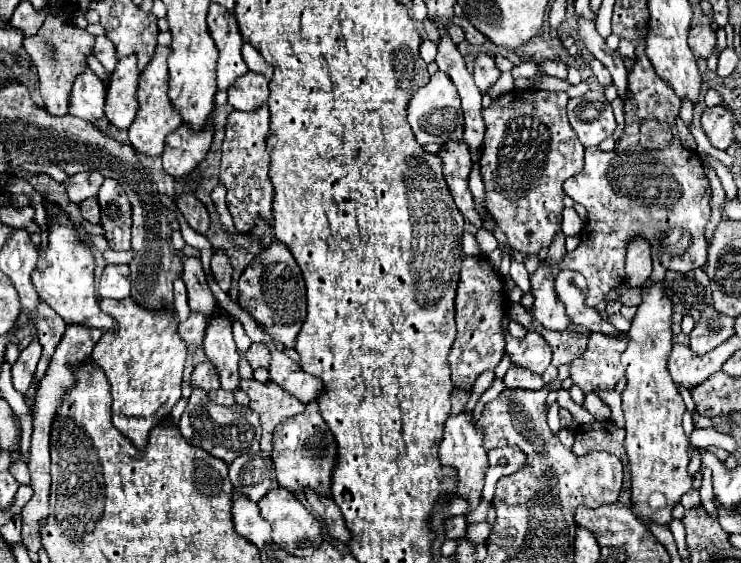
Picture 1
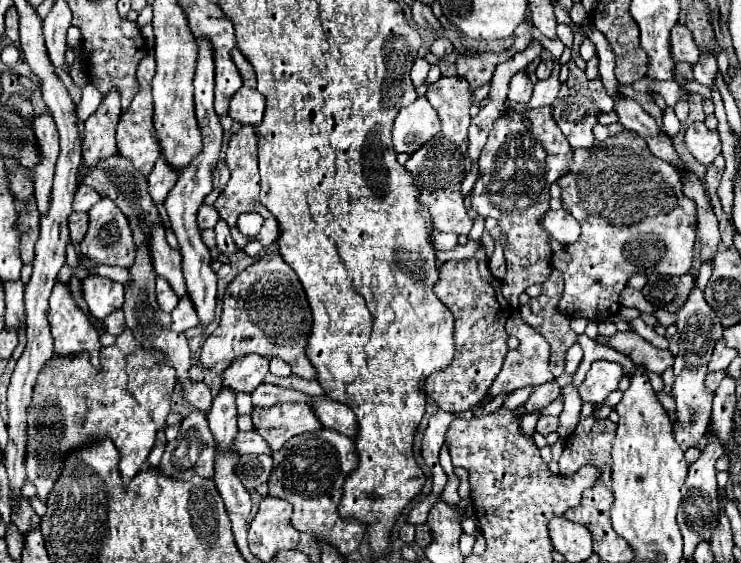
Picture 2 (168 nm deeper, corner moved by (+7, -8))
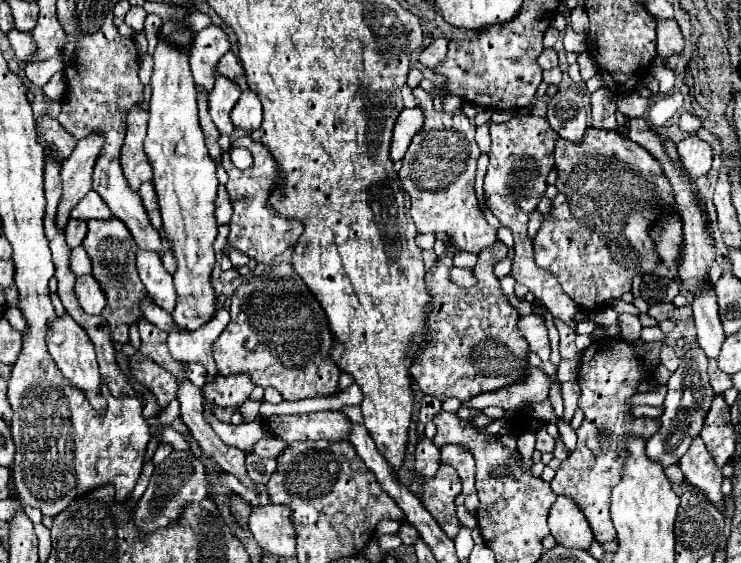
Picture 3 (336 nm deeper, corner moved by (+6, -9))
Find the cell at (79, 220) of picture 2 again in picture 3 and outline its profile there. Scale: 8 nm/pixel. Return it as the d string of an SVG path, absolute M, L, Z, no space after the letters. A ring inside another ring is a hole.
M69 219L67 221L67 227L65 227L65 233L67 233L67 243L69 247L79 247L87 235L87 221L79 221L79 219Z

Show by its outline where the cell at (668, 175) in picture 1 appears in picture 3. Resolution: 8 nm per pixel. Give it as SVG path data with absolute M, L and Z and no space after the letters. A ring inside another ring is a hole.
M587 127L581 143L559 139L555 143L555 169L555 187L559 195L553 201L553 217L543 221L541 229L537 231L535 259L541 269L547 269L557 277L563 291L577 303L579 311L591 315L613 299L619 299L623 293L631 291L631 281L635 275L647 275L655 271L661 259L653 239L649 237L649 231L659 221L659 215L677 209L677 203L661 163L617 129L607 131Z

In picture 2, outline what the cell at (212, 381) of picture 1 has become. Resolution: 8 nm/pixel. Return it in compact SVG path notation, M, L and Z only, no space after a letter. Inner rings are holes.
M266 254L228 284L220 326L210 338L206 338L200 362L210 372L224 372L236 358L260 354L268 360L280 358L288 362L292 376L314 380L316 368L308 364L306 356L310 328L312 312L298 276L286 262L282 262L280 254Z

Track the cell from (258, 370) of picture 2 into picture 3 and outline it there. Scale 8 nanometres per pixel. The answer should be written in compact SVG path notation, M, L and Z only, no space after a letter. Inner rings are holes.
M237 373L237 375L217 375L215 379L207 381L203 387L203 395L209 403L219 407L239 407L247 401L249 393L253 391L253 381L249 373Z

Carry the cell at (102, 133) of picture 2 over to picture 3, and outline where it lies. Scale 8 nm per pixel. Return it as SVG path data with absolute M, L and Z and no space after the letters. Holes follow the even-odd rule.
M95 131L93 135L79 139L73 153L63 161L61 167L63 195L61 195L61 205L57 209L57 221L61 221L63 227L69 219L71 209L87 195L87 191L93 185L93 167L99 159L103 145L105 145L105 135L101 131Z

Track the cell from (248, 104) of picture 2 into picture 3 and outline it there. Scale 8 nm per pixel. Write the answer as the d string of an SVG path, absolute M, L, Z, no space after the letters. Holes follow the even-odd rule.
M243 91L237 105L231 111L231 121L235 127L245 129L247 133L259 129L263 119L263 109L261 109L261 101L253 91Z

